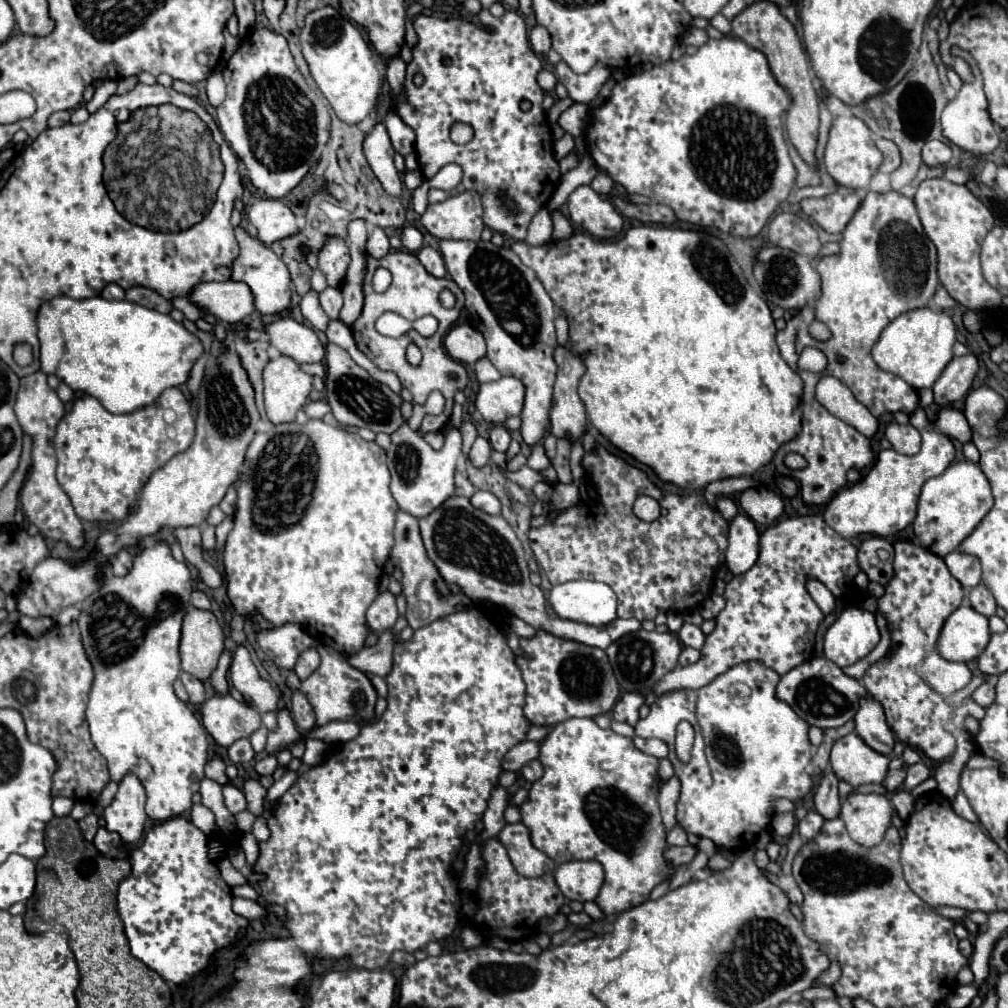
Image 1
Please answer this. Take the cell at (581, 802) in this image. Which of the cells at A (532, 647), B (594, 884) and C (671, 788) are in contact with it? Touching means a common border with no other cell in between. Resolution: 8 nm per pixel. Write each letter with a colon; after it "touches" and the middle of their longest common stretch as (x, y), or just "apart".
A: touches (572, 717)
B: touches (596, 861)
C: touches (659, 811)

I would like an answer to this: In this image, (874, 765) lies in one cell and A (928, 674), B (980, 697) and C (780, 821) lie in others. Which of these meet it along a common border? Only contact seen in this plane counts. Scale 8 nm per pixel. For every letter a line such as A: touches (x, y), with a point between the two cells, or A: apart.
A: apart
B: apart
C: apart

